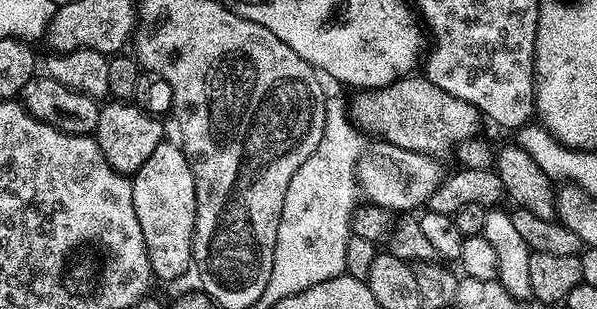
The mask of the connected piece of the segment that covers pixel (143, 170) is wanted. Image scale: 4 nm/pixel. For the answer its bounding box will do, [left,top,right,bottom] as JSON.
[132,141,197,279]

